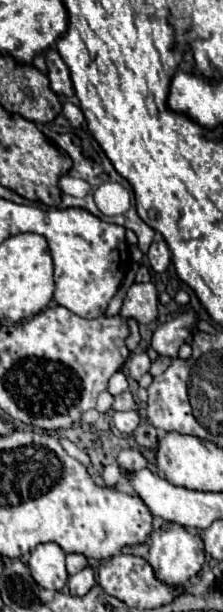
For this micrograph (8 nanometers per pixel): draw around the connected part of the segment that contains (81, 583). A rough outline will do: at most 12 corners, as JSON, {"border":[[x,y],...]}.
{"border":[[91,568],[69,576],[69,592],[85,596],[95,586]]}

